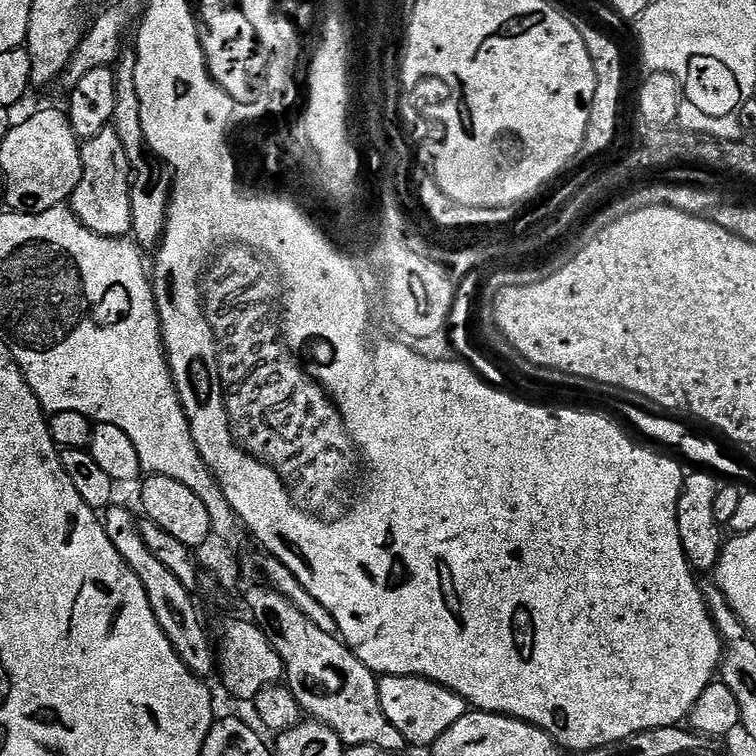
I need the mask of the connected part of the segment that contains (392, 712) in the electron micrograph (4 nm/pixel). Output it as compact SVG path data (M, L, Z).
M381 675L378 680L378 702L382 702L382 714L386 714L394 730L402 734L405 745L417 744L424 750L431 749L434 741L442 738L442 734L446 734L446 730L450 730L450 726L454 726L454 722L470 710L470 705L454 690L421 676Z

